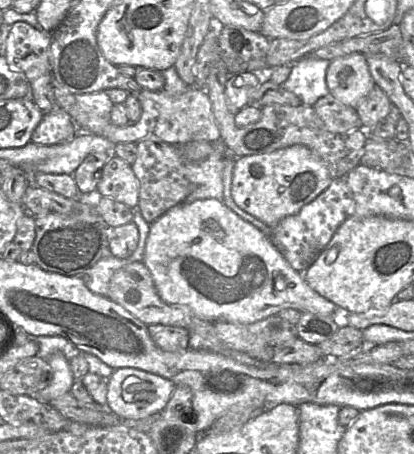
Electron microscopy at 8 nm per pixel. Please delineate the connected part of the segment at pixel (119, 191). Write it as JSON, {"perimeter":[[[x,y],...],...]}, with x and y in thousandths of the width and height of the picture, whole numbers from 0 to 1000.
{"perimeter":[[[271,339],[239,392],[232,427],[273,436],[319,460],[333,452],[333,396],[314,361]]]}

